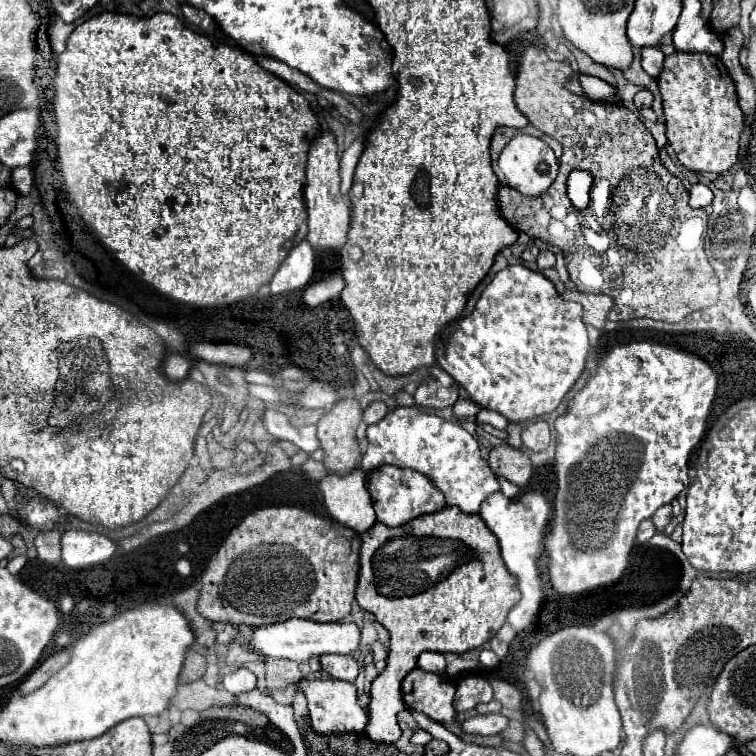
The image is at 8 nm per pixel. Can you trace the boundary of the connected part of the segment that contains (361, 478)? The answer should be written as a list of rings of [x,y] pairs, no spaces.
[[[356,469],[352,477],[326,475],[320,481],[320,489],[324,493],[324,505],[328,513],[342,525],[364,533],[376,521],[370,493],[366,489],[366,473],[362,469]]]

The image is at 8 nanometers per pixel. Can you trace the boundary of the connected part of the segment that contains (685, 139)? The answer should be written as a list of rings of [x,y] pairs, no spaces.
[[[676,51],[666,57],[656,83],[662,95],[666,139],[678,161],[696,173],[728,171],[738,161],[738,141],[744,129],[744,113],[738,105],[734,81],[720,57]]]

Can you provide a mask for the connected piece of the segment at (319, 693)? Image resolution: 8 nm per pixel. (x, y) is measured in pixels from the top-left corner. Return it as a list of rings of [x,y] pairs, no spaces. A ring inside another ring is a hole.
[[[318,679],[318,681],[302,681],[302,689],[308,697],[308,711],[310,711],[310,723],[320,735],[330,733],[344,733],[344,731],[356,731],[362,733],[368,725],[368,709],[358,703],[356,685],[350,681],[340,679]]]

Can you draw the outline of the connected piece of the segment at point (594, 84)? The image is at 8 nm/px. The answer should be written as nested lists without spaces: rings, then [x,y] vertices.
[[[580,75],[580,83],[582,83],[584,91],[588,93],[588,97],[590,97],[590,99],[594,99],[594,101],[598,101],[598,99],[606,99],[606,97],[610,97],[610,95],[614,95],[614,93],[616,93],[616,89],[614,89],[612,85],[604,83],[604,81],[596,79],[596,77]]]

